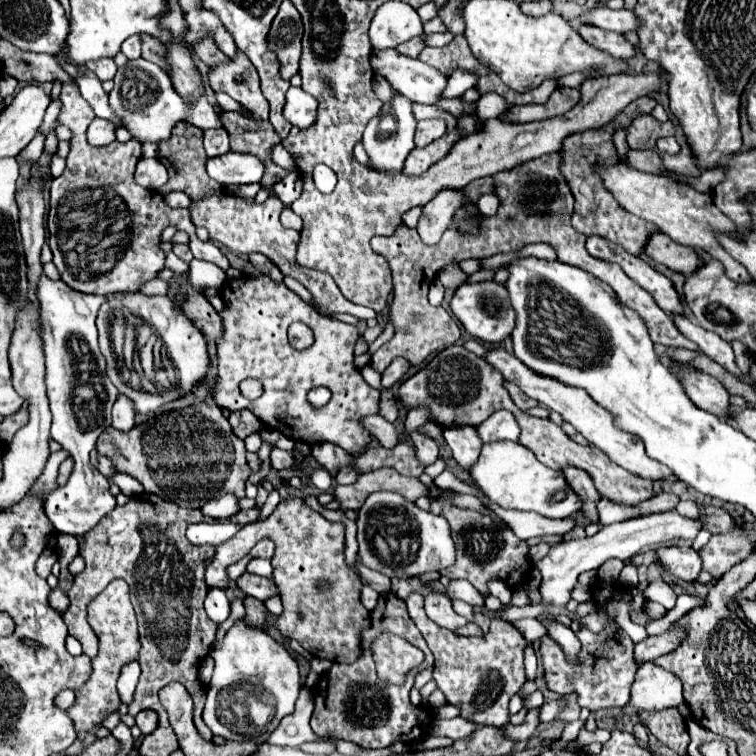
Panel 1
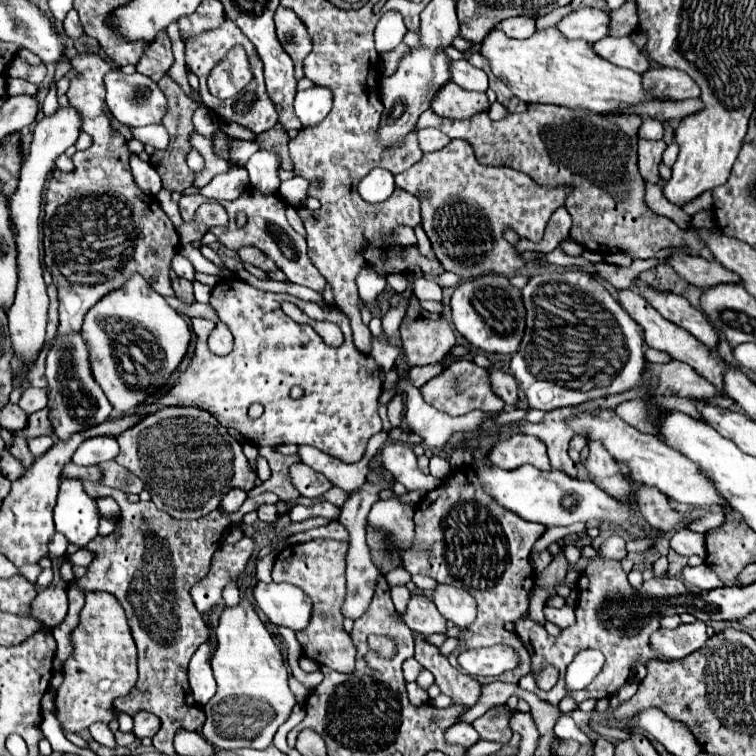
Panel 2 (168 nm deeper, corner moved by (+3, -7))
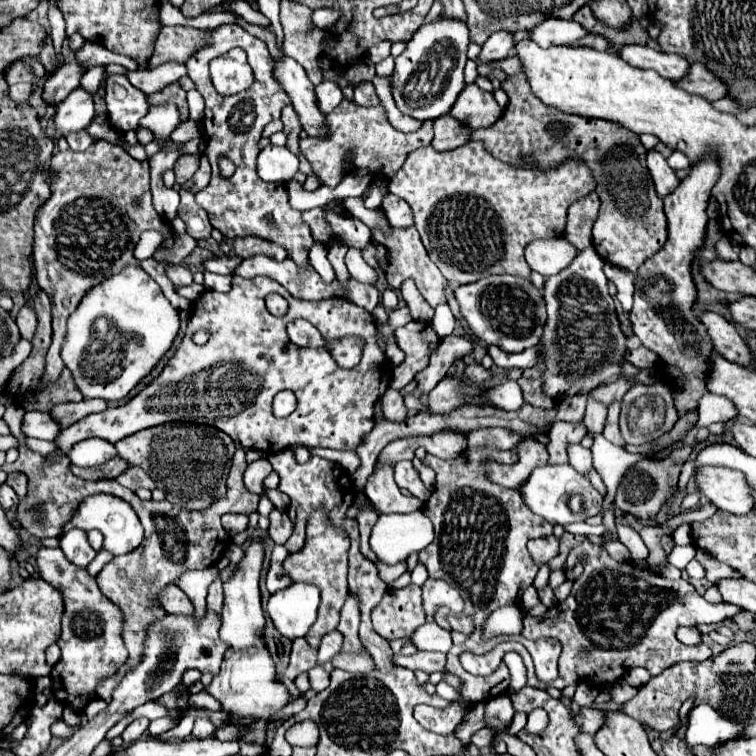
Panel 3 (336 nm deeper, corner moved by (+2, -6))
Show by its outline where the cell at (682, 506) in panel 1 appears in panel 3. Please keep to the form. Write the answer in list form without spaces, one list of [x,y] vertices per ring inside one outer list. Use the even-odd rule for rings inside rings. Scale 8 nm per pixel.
[[[695,546],[695,560],[705,568],[709,582],[715,582],[717,578],[731,578],[731,576],[737,578],[739,576],[731,566],[717,562],[713,556],[709,556],[705,550],[699,550],[697,546]]]

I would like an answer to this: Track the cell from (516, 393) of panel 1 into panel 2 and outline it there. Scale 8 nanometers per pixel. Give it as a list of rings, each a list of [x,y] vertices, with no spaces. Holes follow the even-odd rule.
[[[492,369],[490,371],[490,385],[492,391],[506,403],[506,405],[514,405],[518,401],[518,383],[512,375],[500,371],[500,369]]]

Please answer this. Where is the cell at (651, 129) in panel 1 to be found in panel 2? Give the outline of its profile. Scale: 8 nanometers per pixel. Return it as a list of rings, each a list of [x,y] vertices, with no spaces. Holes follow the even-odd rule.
[[[640,141],[638,143],[638,167],[642,177],[648,183],[658,183],[660,181],[660,173],[658,167],[662,163],[662,153],[666,149],[664,141]]]

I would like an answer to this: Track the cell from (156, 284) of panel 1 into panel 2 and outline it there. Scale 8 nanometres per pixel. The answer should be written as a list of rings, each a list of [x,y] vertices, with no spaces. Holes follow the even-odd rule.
[[[168,297],[166,299],[180,315],[188,315],[190,319],[194,319],[194,317],[208,317],[208,319],[218,322],[218,316],[214,311],[212,311],[212,307],[208,307],[208,305],[202,305],[202,303],[194,303],[194,305],[190,305],[190,307],[184,307],[184,303],[180,303],[178,299],[172,299],[172,297]]]

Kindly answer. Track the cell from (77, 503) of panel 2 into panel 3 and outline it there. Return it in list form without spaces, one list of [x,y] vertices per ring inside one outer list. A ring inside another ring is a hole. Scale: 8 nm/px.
[[[73,528],[73,530],[69,530],[69,532],[61,538],[61,550],[65,552],[65,556],[67,556],[73,564],[77,564],[77,566],[81,566],[81,568],[85,568],[85,566],[95,558],[95,554],[97,554],[97,552],[91,548],[89,540],[87,540],[87,532],[81,530],[81,528]]]

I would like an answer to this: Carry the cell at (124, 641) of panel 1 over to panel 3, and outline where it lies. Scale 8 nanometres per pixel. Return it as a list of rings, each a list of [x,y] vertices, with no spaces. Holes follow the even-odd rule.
[[[41,548],[37,552],[37,568],[41,578],[53,588],[59,588],[65,600],[63,628],[57,642],[61,648],[61,660],[51,672],[51,690],[61,704],[81,712],[89,704],[89,696],[97,696],[97,684],[111,678],[127,660],[127,648],[121,636],[123,612],[101,594],[95,578],[89,576],[85,568],[73,566],[73,562],[67,560],[61,548]]]

